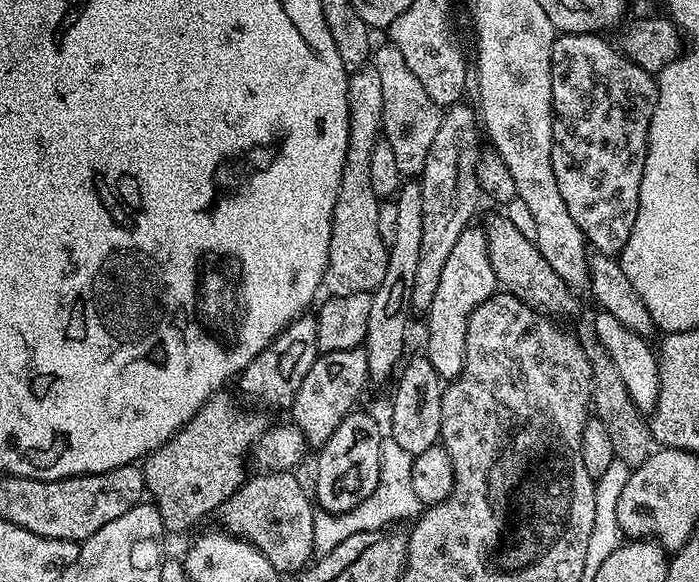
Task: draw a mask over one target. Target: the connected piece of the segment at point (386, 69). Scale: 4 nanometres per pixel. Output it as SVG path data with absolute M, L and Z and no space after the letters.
M387 42L375 49L374 67L379 77L382 78L382 102L384 103L383 127L405 128L408 136L420 147L420 150L427 149L432 139L438 134L441 123L442 108L435 104L426 94L426 86L418 82L414 70L406 62L402 50L396 47L395 43Z

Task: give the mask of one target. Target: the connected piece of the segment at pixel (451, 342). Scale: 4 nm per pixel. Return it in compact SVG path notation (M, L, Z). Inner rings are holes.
M470 226L462 230L442 274L438 276L438 290L431 293L432 305L428 308L428 361L445 381L451 382L464 369L464 354L468 350L468 322L472 312L482 302L497 295L498 285L494 266L488 253L488 233L483 227Z

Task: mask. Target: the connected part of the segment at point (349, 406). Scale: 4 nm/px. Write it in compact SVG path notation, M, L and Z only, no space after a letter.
M364 346L324 352L320 359L314 362L290 409L290 415L293 416L291 419L304 433L304 439L309 445L323 446L334 434L335 428L359 405L356 403L368 384L368 372L370 373L370 361L367 347Z

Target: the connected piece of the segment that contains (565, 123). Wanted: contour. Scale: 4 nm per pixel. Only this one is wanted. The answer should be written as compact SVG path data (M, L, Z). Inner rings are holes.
M578 33L576 35L557 35L556 45L552 47L552 110L554 123L552 125L552 165L558 182L558 190L562 190L562 198L566 202L566 210L570 210L570 218L578 222L584 232L584 239L589 245L596 244L595 251L600 254L616 254L621 251L622 242L627 240L629 229L634 219L634 206L640 203L640 183L644 177L644 159L648 157L648 127L656 109L658 99L658 80L651 72L634 63L629 56L624 55L604 36L593 33Z

